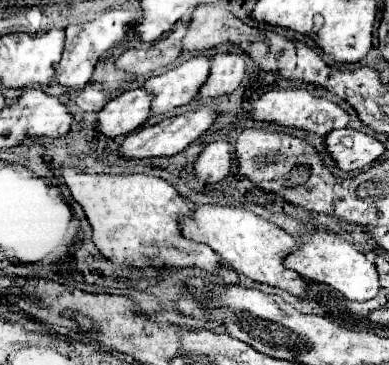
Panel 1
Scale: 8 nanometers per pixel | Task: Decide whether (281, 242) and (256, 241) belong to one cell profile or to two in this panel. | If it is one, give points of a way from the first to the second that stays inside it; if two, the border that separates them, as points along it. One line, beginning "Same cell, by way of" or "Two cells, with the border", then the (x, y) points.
Same cell, by way of (269, 250)

